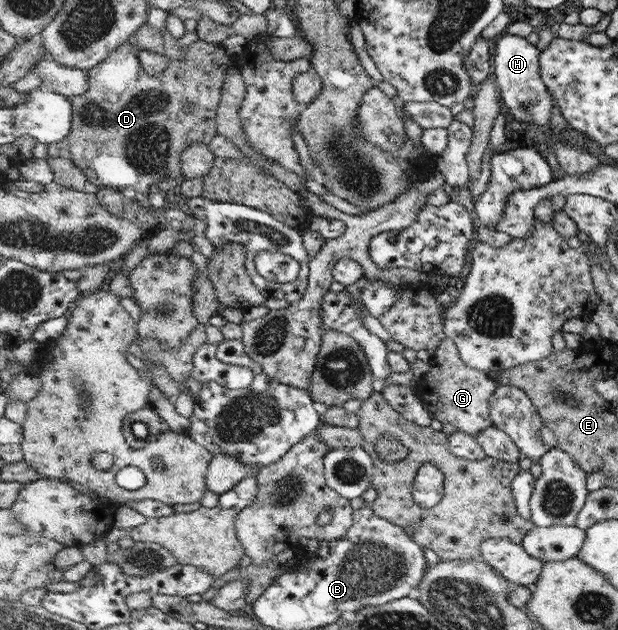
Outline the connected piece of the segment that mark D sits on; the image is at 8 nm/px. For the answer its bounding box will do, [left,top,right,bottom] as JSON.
[49,22,231,193]

